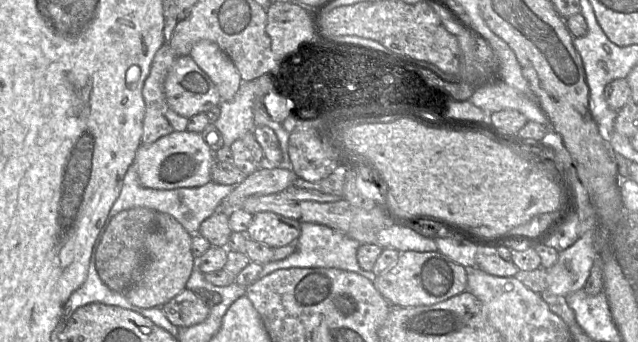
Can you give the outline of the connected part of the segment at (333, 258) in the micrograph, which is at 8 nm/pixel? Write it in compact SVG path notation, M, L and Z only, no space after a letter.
M301 222L301 233L297 239L295 252L283 260L272 261L264 264L261 272L257 275L256 281L280 269L321 267L337 268L355 272L373 283L376 280L377 275L372 271L363 270L358 264L356 255L357 249L360 245L361 244L357 240L348 237L345 233L336 231L321 224Z

